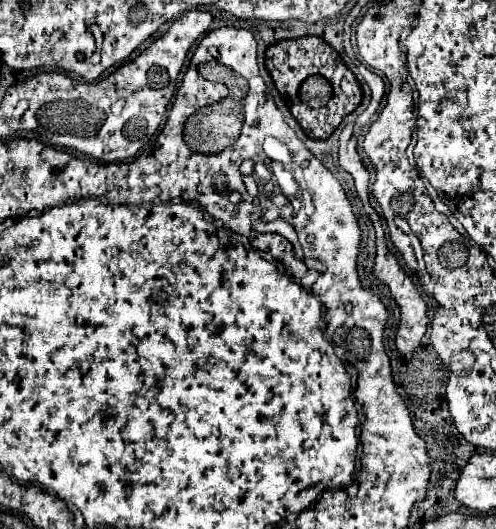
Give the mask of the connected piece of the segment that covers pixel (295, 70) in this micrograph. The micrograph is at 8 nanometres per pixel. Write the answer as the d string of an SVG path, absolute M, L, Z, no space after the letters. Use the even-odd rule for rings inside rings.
M303 36L303 38L281 40L281 42L271 44L265 52L265 66L267 66L267 70L275 82L275 88L279 92L287 94L289 104L291 104L291 114L295 116L299 126L307 132L307 136L311 136L311 138L321 138L321 140L329 138L333 134L333 130L341 124L341 120L349 112L353 112L357 108L357 104L361 102L361 86L359 86L357 78L343 64L341 56L319 36ZM311 74L325 76L333 86L333 96L325 106L311 108L307 104L301 104L301 98L297 96L299 84Z

